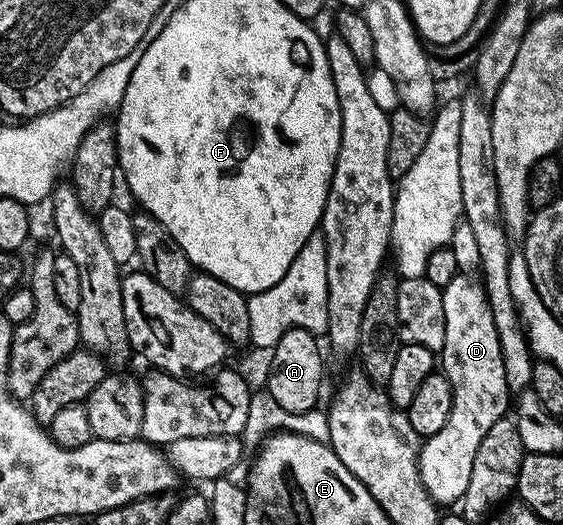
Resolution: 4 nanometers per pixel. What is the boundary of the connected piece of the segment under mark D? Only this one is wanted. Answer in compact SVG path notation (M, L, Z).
M459 272L441 292L445 347L439 351L439 366L451 384L453 407L451 416L447 416L447 424L443 424L435 436L424 439L417 454L423 488L441 508L449 508L445 506L452 502L453 505L460 503L470 483L471 468L480 441L496 421L506 417L511 406L511 391L503 368L503 352L489 307L489 297L485 294L484 285L474 278Z

